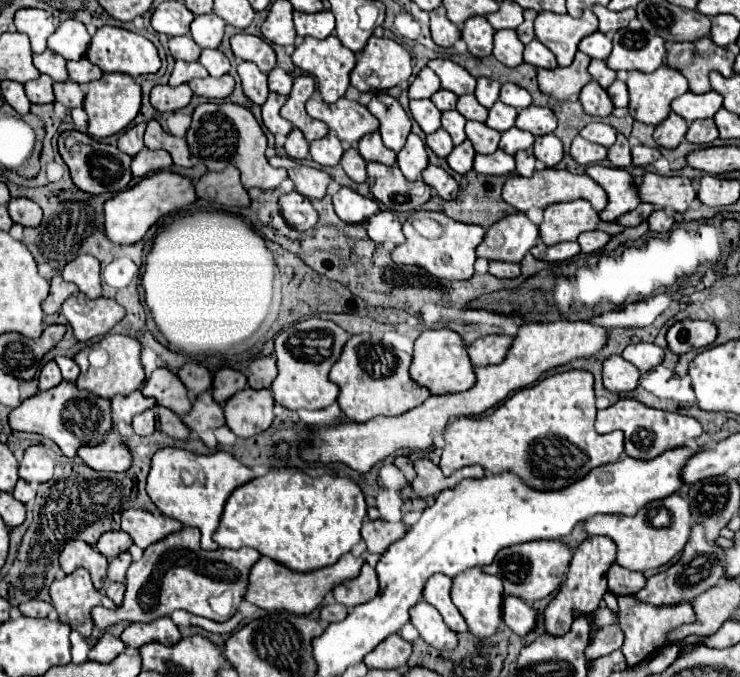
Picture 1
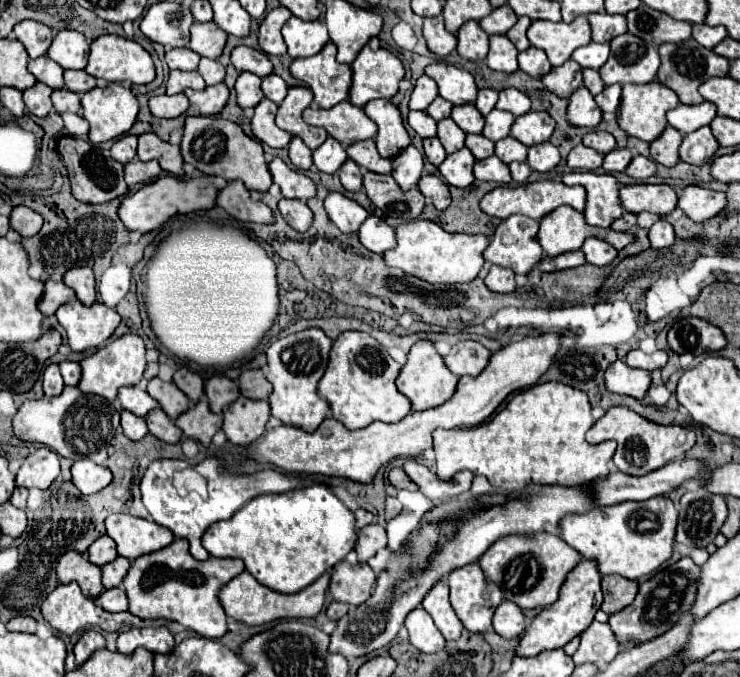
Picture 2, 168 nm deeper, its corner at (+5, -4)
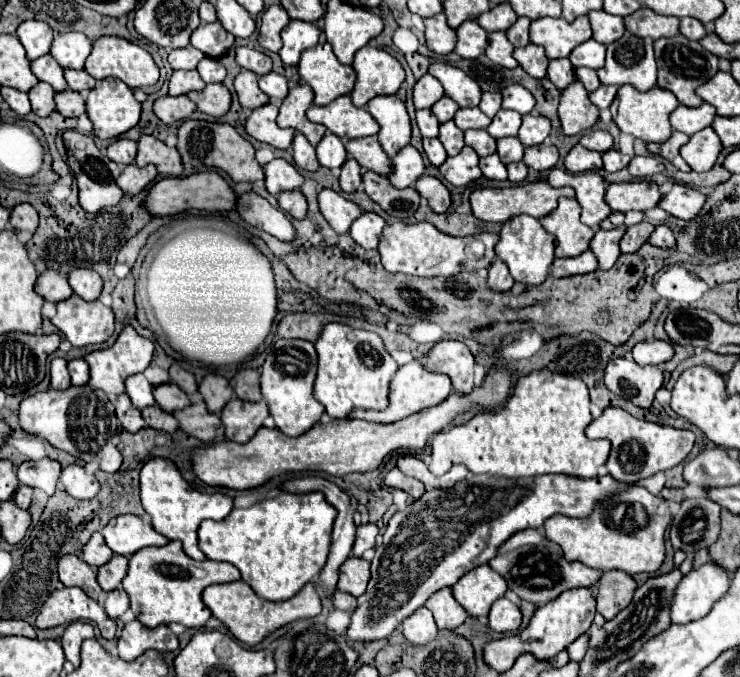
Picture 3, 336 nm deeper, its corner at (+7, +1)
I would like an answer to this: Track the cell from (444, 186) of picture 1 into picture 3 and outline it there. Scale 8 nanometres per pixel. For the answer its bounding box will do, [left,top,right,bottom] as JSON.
[416,176,450,212]

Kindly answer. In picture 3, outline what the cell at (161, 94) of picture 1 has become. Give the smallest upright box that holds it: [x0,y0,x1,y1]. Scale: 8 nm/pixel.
[154,96,196,124]

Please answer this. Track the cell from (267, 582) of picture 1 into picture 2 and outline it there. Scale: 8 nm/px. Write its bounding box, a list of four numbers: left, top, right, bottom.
[218,571,330,627]

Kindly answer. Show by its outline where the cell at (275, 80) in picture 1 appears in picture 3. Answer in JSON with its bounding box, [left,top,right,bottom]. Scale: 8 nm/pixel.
[258,72,288,102]

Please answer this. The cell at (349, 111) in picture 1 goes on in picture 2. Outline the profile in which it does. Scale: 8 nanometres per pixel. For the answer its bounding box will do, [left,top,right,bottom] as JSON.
[304,101,378,147]

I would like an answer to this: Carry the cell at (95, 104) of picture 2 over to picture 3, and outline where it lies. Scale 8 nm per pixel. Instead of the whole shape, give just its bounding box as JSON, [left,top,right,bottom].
[86,80,140,138]

